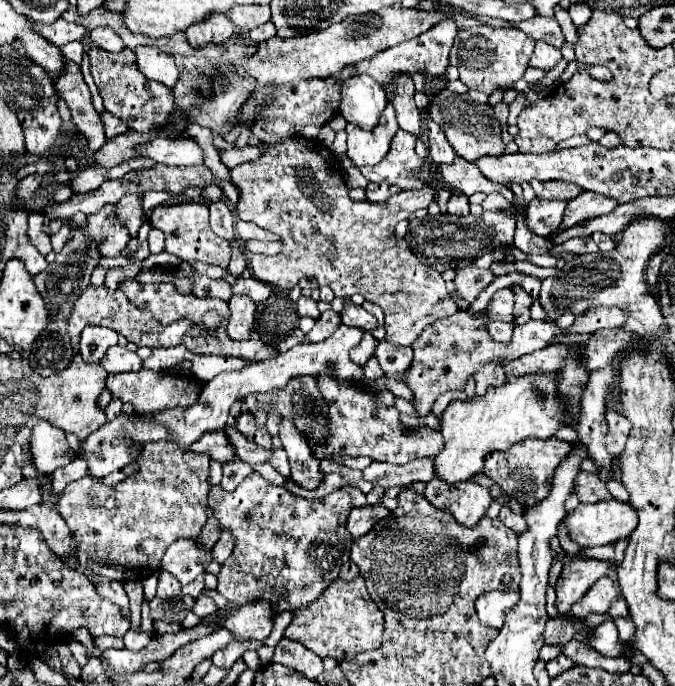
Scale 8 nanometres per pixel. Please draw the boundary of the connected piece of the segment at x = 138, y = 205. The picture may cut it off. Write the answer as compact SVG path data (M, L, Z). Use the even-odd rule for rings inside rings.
M140 194L124 196L116 204L116 214L120 214L120 218L124 218L124 226L128 226L130 238L136 238L138 236L138 228L144 222L142 220L142 200L140 200Z

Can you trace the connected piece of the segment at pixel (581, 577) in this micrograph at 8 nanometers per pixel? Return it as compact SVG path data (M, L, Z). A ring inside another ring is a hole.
M598 558L570 560L562 568L560 580L556 584L556 608L560 612L568 612L572 604L578 598L582 598L598 578L606 576L612 566L614 564L610 560L598 560Z

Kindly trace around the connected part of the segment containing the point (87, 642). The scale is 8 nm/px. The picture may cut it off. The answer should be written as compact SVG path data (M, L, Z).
M80 628L75 630L71 634L72 640L79 641L82 643L85 647L88 648L88 653L91 655L95 655L97 652L97 649L95 649L93 637L90 635L89 631L85 628Z

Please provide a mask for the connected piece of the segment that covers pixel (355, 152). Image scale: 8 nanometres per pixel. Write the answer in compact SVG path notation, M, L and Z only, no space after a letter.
M388 94L388 106L384 108L380 122L374 130L362 130L356 124L346 124L346 132L348 132L348 156L352 158L354 166L374 166L378 164L388 148L390 142L394 138L394 134L398 132L398 122L394 118L394 110L392 110L392 102L390 102L390 94Z

